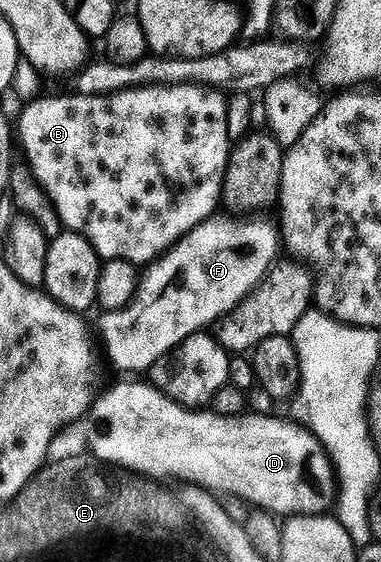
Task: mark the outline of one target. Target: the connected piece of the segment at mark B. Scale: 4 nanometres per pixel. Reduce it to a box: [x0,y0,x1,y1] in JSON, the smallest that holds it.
[20,85,230,267]

